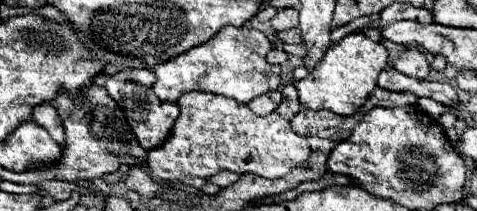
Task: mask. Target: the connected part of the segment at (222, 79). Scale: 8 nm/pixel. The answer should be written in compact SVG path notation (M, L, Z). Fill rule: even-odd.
M224 26L216 36L210 38L210 42L200 44L198 48L192 48L182 56L176 56L166 64L154 66L156 84L152 90L160 100L166 102L176 102L186 92L202 90L202 92L222 94L242 104L248 104L256 96L276 90L280 84L282 68L266 62L266 54L270 50L272 50L272 42L264 32L248 26L244 28Z

